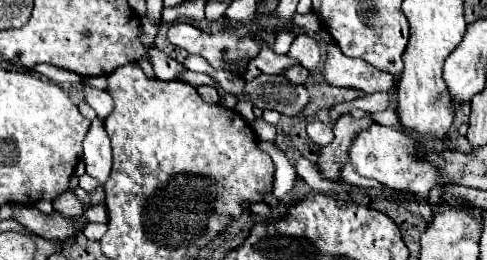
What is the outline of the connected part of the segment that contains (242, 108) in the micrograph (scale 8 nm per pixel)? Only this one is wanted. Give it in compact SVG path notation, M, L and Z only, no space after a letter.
M242 100L242 102L238 102L238 106L236 106L236 112L248 122L249 126L253 127L253 123L256 120L256 116L254 116L254 112L252 112L252 104L248 102L248 100Z

